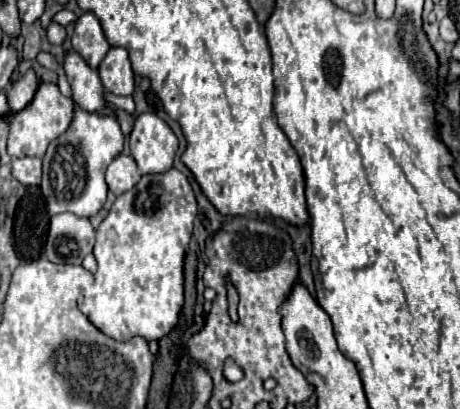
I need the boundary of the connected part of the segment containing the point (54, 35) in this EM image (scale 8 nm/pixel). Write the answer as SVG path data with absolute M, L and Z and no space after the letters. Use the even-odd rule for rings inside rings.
M52 22L52 24L48 26L48 42L50 42L50 44L64 44L64 40L66 40L66 30L64 30L64 26Z

